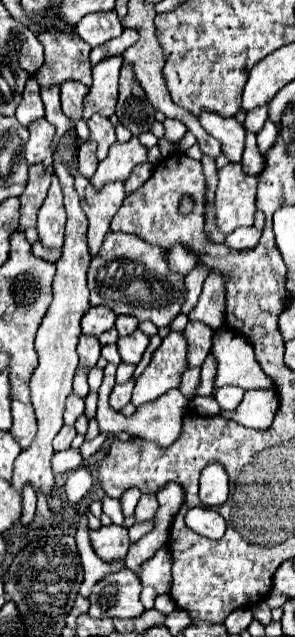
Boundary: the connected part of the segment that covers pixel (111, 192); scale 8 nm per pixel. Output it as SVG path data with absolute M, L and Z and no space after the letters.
M75 162L69 164L75 180L75 190L81 200L81 208L89 220L89 230L87 230L87 242L89 242L89 252L95 256L103 244L105 234L109 232L109 224L115 216L115 212L121 208L125 200L125 190L121 182L111 182L107 184L101 192L95 192L91 182L81 176L75 168Z

